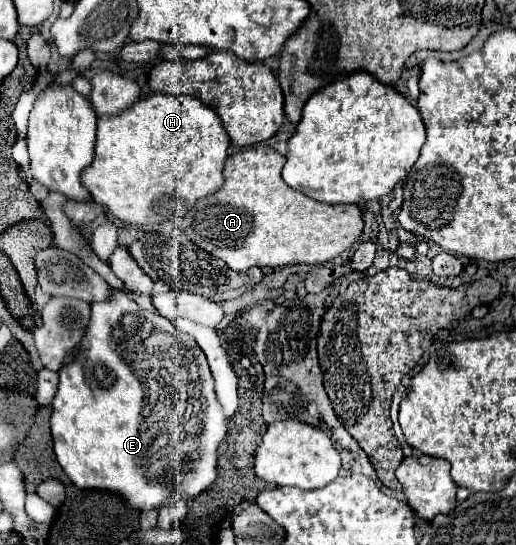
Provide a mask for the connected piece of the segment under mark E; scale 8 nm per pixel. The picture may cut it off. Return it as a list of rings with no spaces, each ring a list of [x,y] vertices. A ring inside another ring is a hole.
[[[110,288],[110,296],[104,302],[92,302],[90,304],[90,322],[88,328],[80,340],[78,354],[70,364],[64,364],[58,372],[60,384],[56,390],[56,396],[52,400],[52,418],[50,418],[50,428],[52,428],[52,438],[54,438],[54,452],[64,468],[64,472],[70,476],[72,482],[76,482],[78,488],[100,488],[100,490],[112,490],[124,496],[126,504],[138,510],[154,510],[160,508],[162,504],[168,504],[176,498],[194,498],[202,490],[210,488],[212,482],[216,480],[216,450],[222,438],[226,436],[226,420],[224,414],[220,412],[220,404],[214,396],[214,380],[206,362],[204,352],[200,346],[194,342],[192,336],[182,334],[170,320],[166,318],[154,318],[146,310],[142,310],[126,292]],[[154,404],[154,422],[144,422],[142,412],[146,406]]]

